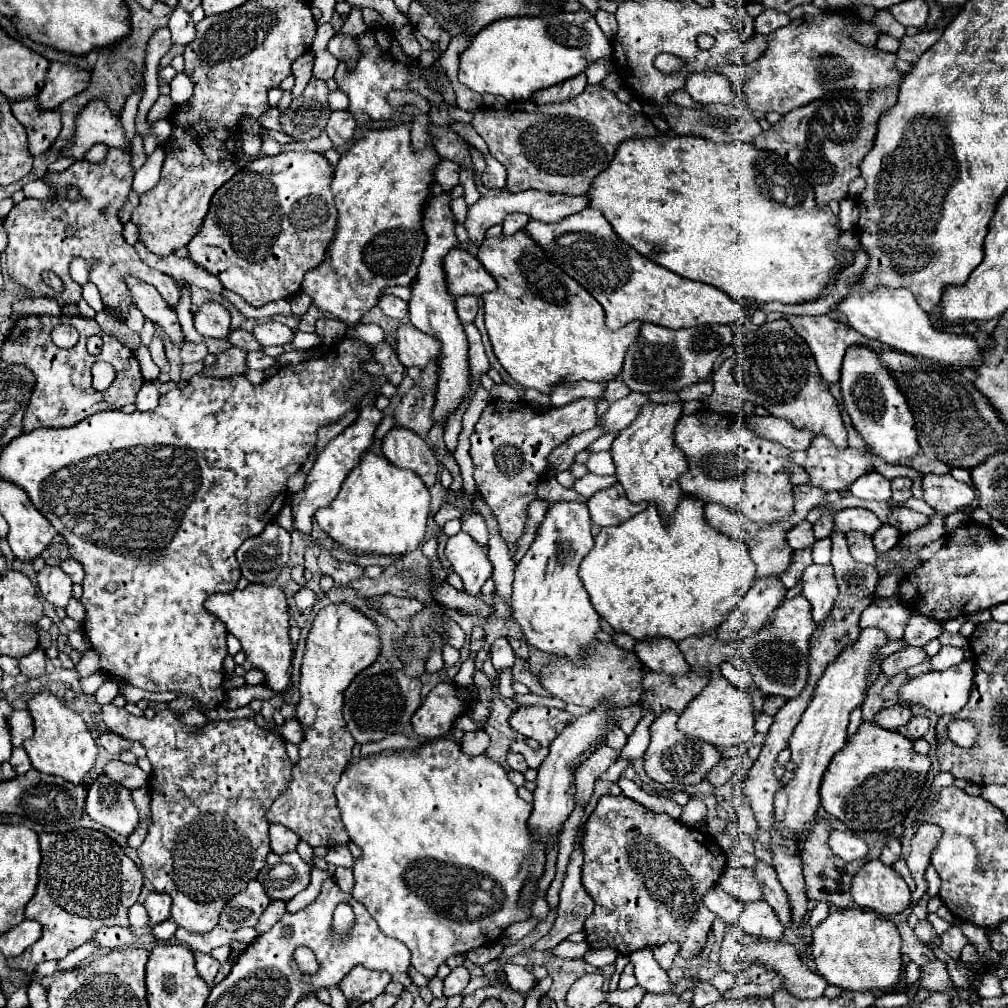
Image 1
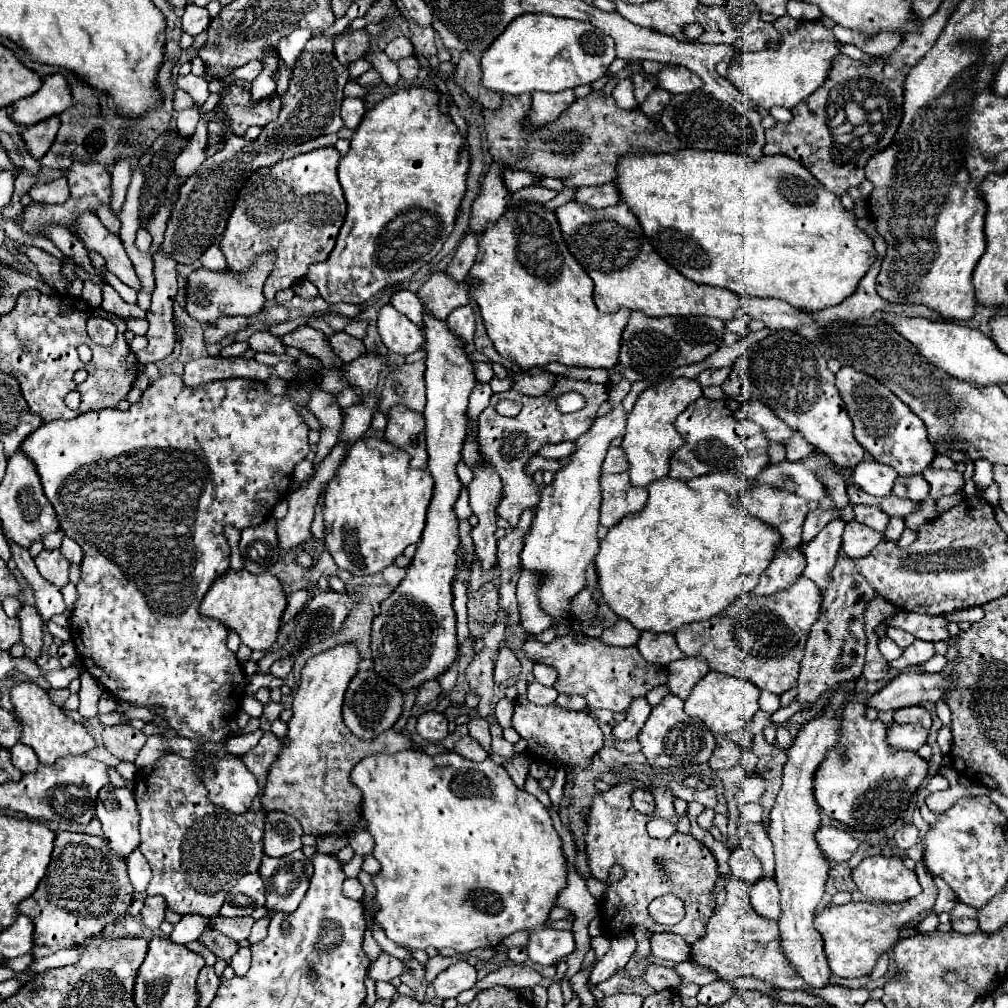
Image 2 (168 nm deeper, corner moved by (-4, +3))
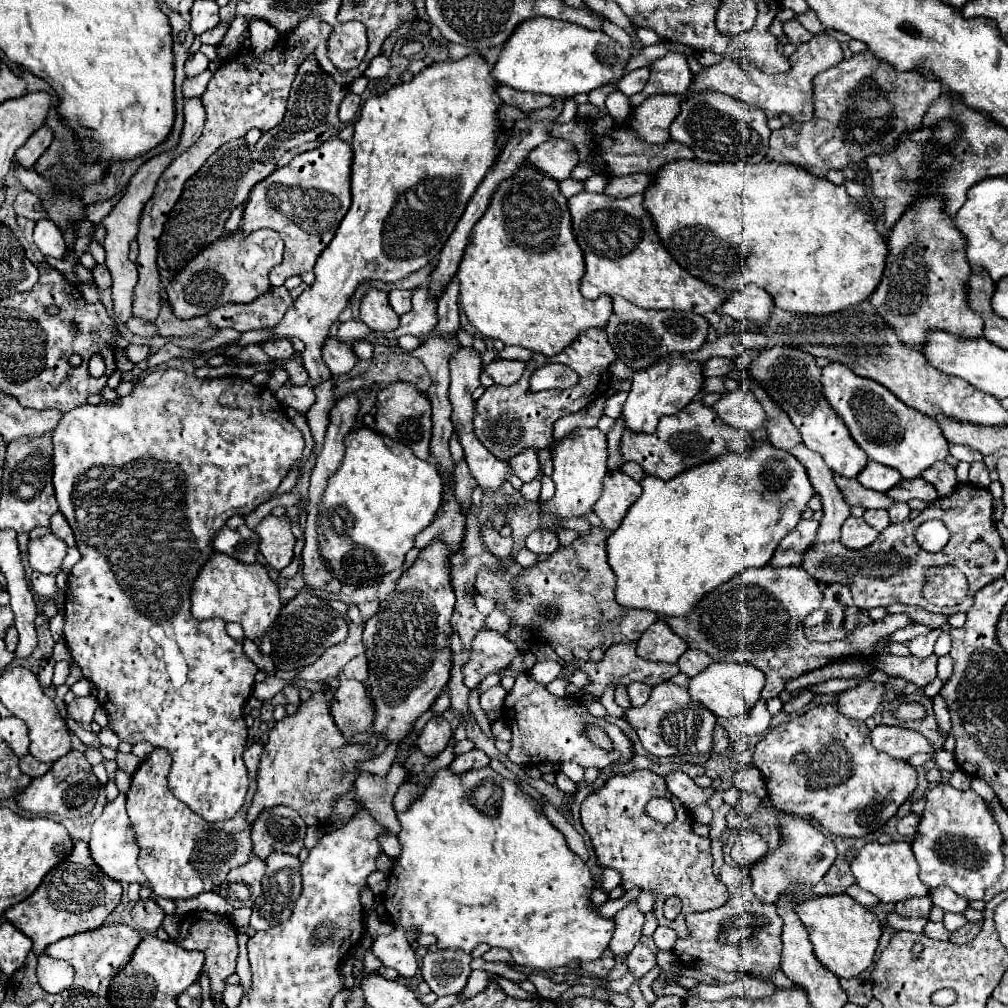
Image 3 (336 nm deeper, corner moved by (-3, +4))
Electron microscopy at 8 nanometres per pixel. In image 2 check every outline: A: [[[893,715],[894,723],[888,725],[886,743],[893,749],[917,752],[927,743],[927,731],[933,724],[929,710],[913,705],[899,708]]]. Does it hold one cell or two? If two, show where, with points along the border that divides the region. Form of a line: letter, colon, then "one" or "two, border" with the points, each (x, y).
A: two, border (894, 723), (918, 722), (926, 731)

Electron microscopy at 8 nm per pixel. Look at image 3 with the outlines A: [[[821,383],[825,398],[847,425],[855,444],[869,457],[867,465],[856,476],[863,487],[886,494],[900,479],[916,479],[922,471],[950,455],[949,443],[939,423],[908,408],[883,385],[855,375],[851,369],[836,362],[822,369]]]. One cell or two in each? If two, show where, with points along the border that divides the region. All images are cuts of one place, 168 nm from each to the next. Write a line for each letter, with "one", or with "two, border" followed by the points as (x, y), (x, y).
A: two, border (869, 460), (872, 459), (880, 464), (894, 468), (902, 478)

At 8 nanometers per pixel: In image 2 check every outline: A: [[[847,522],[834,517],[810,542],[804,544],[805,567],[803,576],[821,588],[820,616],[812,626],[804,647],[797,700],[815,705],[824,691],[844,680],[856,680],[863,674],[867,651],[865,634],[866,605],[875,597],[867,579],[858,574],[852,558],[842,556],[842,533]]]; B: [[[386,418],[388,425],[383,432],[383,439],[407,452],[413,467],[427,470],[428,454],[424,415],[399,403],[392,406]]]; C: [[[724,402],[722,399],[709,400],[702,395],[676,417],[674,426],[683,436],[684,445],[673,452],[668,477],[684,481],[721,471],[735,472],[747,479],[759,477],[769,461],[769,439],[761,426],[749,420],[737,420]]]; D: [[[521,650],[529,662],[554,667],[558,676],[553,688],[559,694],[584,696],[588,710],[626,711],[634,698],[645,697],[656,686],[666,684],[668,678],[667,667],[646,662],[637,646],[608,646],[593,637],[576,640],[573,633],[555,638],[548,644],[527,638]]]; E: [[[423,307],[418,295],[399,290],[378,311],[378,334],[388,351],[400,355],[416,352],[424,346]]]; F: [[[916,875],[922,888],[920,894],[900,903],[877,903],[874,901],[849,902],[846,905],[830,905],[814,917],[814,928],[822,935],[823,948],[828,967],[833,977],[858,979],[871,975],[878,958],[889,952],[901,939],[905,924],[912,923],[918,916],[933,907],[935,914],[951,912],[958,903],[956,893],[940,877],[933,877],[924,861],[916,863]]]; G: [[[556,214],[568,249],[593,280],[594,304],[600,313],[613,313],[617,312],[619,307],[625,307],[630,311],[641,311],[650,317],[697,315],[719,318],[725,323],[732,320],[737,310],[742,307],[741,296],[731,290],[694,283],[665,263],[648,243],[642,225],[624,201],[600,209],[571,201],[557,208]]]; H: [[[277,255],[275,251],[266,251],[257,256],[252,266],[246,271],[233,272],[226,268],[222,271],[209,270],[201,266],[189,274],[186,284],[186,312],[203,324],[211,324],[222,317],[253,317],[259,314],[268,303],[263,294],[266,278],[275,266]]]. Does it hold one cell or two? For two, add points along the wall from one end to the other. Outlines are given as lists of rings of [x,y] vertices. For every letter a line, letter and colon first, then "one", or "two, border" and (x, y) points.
A: two, border (841, 555), (831, 568), (830, 580), (821, 591)
B: one
C: one
D: one
E: two, border (389, 302), (405, 315), (422, 329)
F: two, border (933, 877), (933, 884), (937, 890), (933, 906)
G: one
H: one

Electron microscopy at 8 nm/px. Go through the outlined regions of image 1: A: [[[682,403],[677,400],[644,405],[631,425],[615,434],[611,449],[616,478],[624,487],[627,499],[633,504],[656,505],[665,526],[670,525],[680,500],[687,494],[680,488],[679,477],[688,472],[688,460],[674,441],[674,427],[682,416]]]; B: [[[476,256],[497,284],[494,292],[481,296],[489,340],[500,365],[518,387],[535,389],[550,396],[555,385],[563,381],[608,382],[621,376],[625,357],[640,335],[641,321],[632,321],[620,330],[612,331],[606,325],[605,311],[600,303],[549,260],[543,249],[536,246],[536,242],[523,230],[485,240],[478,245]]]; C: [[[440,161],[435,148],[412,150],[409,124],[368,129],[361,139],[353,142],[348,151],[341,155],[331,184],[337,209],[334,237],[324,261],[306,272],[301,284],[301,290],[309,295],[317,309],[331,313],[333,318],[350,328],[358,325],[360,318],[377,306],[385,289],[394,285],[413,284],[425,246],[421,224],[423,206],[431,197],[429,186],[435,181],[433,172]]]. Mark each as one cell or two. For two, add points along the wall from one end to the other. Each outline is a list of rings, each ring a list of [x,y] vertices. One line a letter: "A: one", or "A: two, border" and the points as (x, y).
A: one
B: one
C: one

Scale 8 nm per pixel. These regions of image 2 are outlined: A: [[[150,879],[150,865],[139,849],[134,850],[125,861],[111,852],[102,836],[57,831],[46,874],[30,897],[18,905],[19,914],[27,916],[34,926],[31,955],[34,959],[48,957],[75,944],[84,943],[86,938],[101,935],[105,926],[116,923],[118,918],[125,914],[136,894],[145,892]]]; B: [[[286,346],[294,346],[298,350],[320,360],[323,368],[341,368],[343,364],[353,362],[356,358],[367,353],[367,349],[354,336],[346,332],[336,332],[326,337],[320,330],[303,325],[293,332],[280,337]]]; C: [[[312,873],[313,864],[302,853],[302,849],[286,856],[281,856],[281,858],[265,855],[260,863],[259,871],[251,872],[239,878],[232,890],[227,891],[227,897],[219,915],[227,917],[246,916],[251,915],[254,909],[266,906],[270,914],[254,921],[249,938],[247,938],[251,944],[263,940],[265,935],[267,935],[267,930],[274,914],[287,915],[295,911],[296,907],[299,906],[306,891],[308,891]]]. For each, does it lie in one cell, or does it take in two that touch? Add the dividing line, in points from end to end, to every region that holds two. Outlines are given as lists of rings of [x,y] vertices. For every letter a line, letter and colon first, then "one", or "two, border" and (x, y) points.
A: two, border (127, 861), (128, 879), (135, 894)
B: two, border (328, 337), (327, 339), (333, 351), (344, 363)
C: two, border (259, 871), (265, 887), (265, 905)

